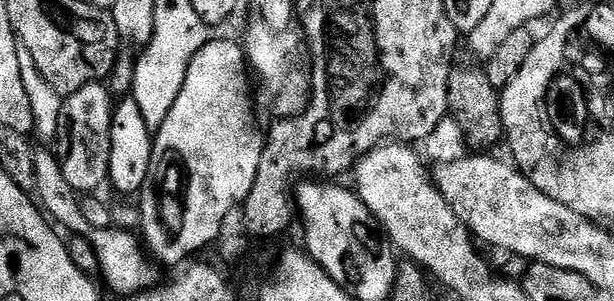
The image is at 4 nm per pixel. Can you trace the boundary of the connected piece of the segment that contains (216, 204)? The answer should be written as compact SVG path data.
M210 38L207 43L191 58L191 66L187 70L187 78L183 82L183 90L179 90L179 98L175 98L175 106L171 106L171 114L167 114L167 122L156 129L153 138L153 153L151 154L151 170L144 188L139 193L141 199L141 232L144 247L148 255L152 257L158 265L181 264L184 265L188 256L193 256L196 252L201 252L217 235L221 232L221 227L225 224L225 219L233 212L233 207L244 205L247 194L251 194L251 186L255 186L255 178L261 174L261 159L265 149L266 133L261 132L257 125L257 116L253 113L253 96L249 93L249 76L245 73L247 69L247 57L245 49L240 43L233 40L217 40Z

